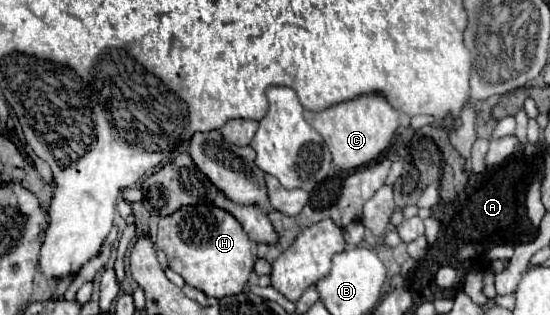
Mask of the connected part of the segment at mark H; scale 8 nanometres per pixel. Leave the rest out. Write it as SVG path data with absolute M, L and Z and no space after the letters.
M183 206L181 210L161 218L157 246L165 252L173 272L183 276L189 286L215 298L239 294L255 264L253 242L237 218L217 206Z

